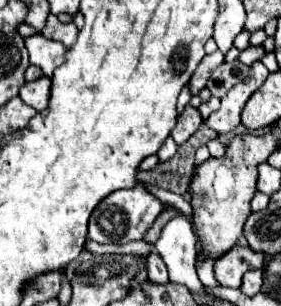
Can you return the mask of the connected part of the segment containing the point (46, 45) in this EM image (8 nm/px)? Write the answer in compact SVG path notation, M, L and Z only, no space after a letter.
M39 33L27 37L25 39L25 47L29 51L31 65L41 67L47 77L51 77L53 71L63 63L65 47L61 43L57 43L57 41L51 41L51 39L41 37Z

